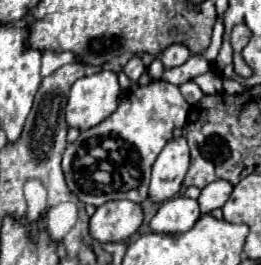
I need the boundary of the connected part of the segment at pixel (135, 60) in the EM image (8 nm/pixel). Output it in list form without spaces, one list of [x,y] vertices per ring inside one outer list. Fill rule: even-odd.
[[[132,56],[128,62],[126,62],[126,66],[124,66],[124,72],[126,72],[126,76],[130,78],[130,80],[138,80],[140,76],[142,76],[142,72],[146,70],[146,66],[144,66],[144,62],[142,62],[142,58],[140,56]]]

